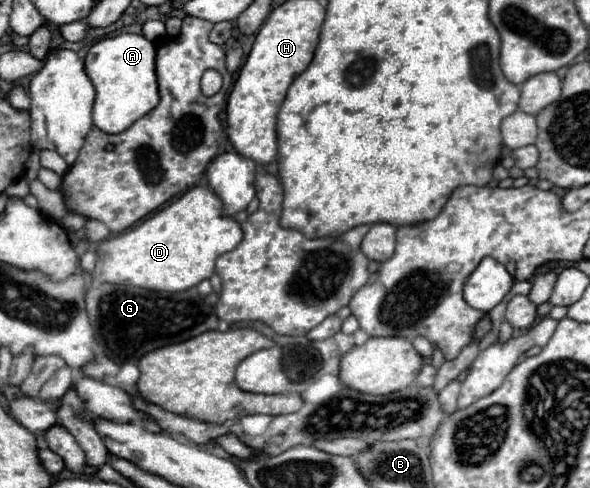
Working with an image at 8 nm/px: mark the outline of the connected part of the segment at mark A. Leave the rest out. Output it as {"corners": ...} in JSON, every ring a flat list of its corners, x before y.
{"corners":[[120,34,106,38,88,50,84,68,96,88,96,100,92,108,92,120,96,128,106,134,120,134,160,102,154,60,156,48,142,34]]}

